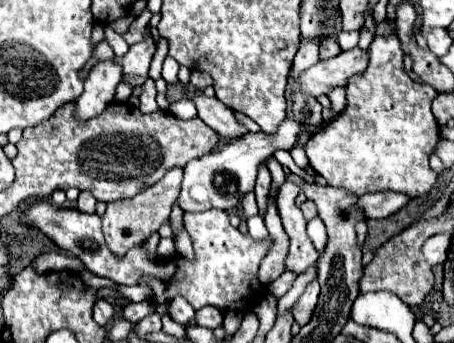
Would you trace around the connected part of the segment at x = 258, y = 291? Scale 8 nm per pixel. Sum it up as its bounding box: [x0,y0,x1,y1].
[21,201,271,311]

